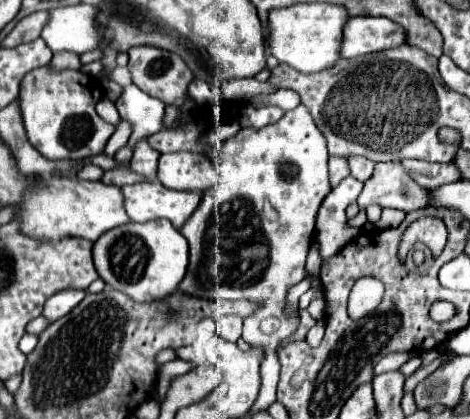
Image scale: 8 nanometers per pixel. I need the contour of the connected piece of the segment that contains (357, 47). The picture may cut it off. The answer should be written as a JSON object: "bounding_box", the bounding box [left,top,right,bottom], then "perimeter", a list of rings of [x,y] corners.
{"bounding_box":[341,17,403,59],"perimeter":[[[351,17],[343,27],[341,57],[355,59],[403,45],[403,29],[385,17]]]}

